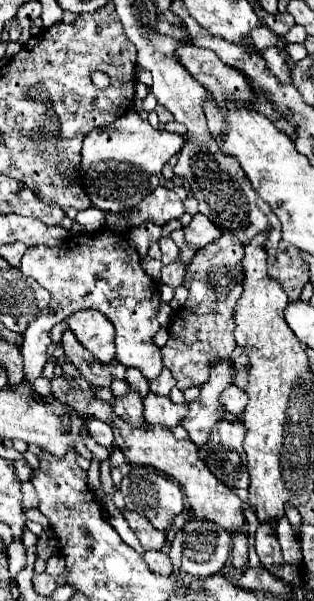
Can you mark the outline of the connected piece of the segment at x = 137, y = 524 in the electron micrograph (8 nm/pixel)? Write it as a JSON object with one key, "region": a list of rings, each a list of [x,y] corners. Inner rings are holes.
{"region":[[[123,510],[123,516],[129,524],[129,528],[137,534],[141,546],[145,550],[161,550],[163,544],[165,544],[165,532],[159,532],[151,526],[151,522],[147,522],[147,518],[135,514],[135,512],[129,512],[129,510]]]}

